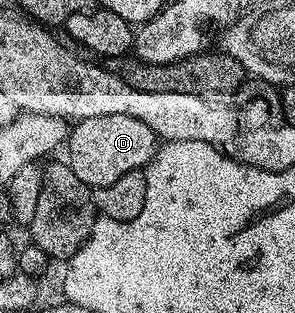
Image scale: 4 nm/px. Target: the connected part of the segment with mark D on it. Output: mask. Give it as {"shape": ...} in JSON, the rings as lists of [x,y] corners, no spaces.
{"shape":[[[107,114],[95,118],[83,118],[69,129],[67,163],[75,170],[75,178],[88,188],[111,186],[123,178],[123,174],[142,171],[153,160],[159,147],[159,138],[151,126],[139,122],[139,118],[130,118],[127,114]]]}

